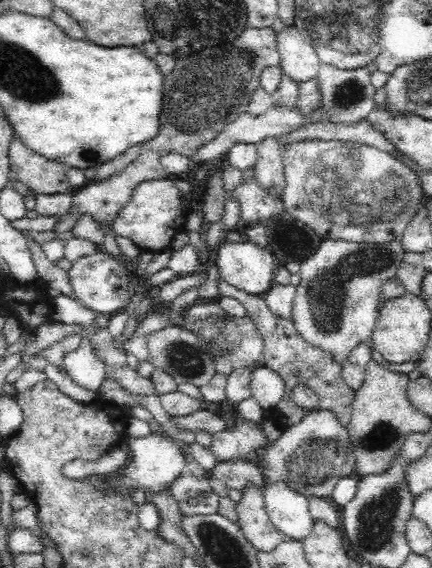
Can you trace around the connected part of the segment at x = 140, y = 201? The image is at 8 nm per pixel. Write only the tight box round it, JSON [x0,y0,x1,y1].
[112,175,188,253]

